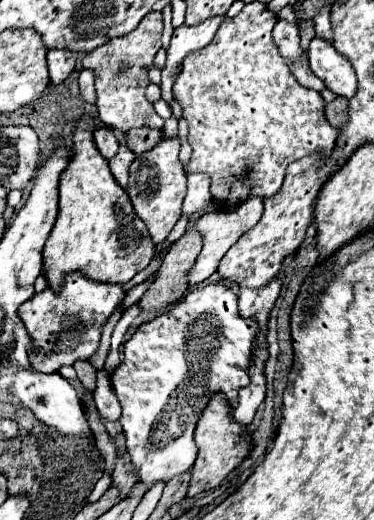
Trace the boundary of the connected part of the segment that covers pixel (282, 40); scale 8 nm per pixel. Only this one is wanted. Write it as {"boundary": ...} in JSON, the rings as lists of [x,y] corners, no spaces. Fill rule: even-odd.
{"boundary":[[[279,20],[275,24],[273,38],[275,38],[275,44],[279,46],[279,52],[287,60],[291,72],[295,74],[297,82],[301,86],[307,86],[307,88],[317,90],[317,92],[323,90],[323,82],[319,82],[315,78],[315,74],[311,74],[311,68],[307,66],[307,56],[303,54],[301,46],[299,46],[299,30],[297,30],[297,24],[291,24],[287,20]]]}

